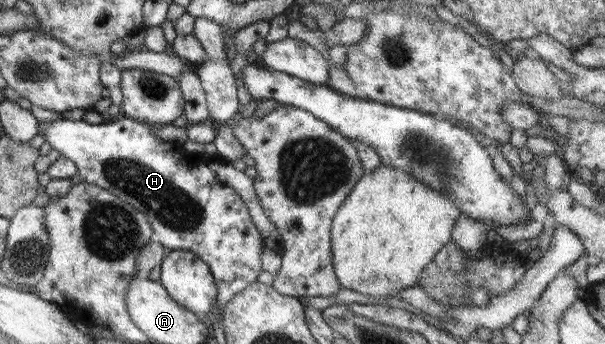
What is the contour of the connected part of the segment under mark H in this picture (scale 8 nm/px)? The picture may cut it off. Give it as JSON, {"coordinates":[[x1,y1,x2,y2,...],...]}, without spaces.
{"coordinates":[[126,116,118,123,90,124,83,119,77,121,63,117,53,122,39,121,39,134,44,136,44,140,52,149,77,165,77,173,82,176,84,182,114,193,146,214,156,240,164,247,191,251,207,264,218,288,216,306,224,309,234,294,258,282,262,271,260,253,262,247,266,247,262,242,263,237,244,200,234,189,218,181,217,175,210,169,209,158,186,151,180,143,163,141,157,129,155,125]]}

